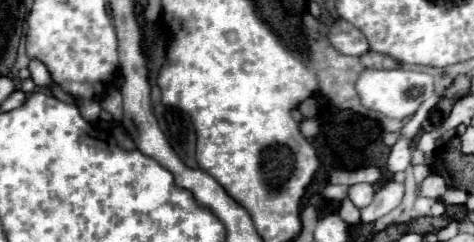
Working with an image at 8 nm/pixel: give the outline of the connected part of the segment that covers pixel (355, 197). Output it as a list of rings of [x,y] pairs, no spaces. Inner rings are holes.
[[[352,184],[348,186],[348,198],[354,202],[356,208],[364,208],[374,198],[374,188],[370,184]]]

